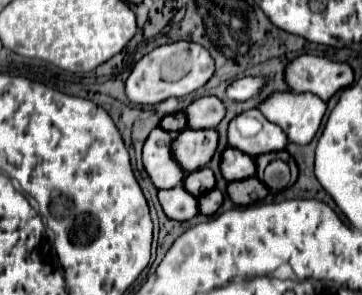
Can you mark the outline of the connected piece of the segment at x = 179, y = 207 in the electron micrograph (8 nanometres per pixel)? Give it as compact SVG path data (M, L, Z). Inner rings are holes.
M177 186L177 188L169 188L169 190L159 190L159 202L163 212L167 214L167 218L171 220L189 220L193 218L199 210L197 210L197 198L191 196L185 188Z

